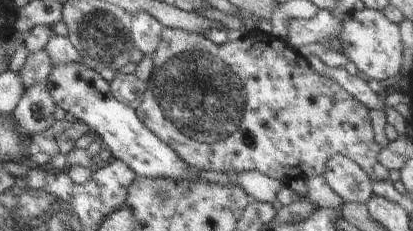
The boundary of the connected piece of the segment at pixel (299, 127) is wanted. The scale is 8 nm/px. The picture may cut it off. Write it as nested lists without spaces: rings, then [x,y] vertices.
[[[165,27],[159,33],[157,49],[149,57],[151,57],[153,65],[149,77],[144,81],[145,91],[143,91],[143,99],[141,99],[139,107],[134,109],[134,112],[137,114],[139,121],[147,129],[150,129],[151,133],[155,134],[155,137],[163,141],[183,163],[201,169],[201,171],[221,171],[224,173],[256,171],[287,185],[289,179],[321,176],[323,169],[325,169],[325,161],[331,155],[339,153],[339,155],[354,161],[370,181],[385,181],[385,179],[388,179],[388,170],[383,165],[379,165],[377,159],[375,159],[380,147],[373,141],[373,131],[371,131],[371,123],[369,123],[369,113],[371,111],[364,105],[361,105],[345,89],[339,87],[337,83],[317,75],[315,71],[311,71],[306,60],[281,39],[277,39],[271,34],[265,34],[258,29],[253,29],[252,31],[244,32],[236,40],[227,40],[222,44],[214,44],[201,34],[187,33],[179,29]]]

